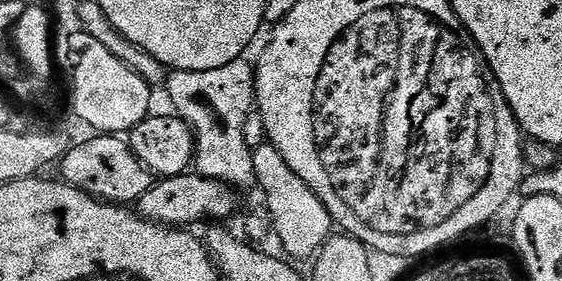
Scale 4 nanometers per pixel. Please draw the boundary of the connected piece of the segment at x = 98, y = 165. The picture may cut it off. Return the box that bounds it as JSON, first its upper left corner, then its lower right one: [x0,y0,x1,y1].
[58,134,154,204]

